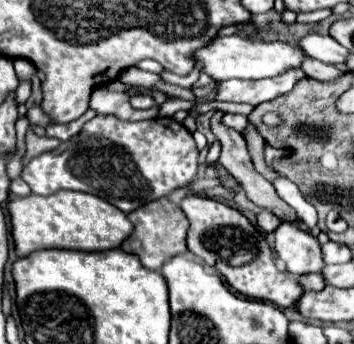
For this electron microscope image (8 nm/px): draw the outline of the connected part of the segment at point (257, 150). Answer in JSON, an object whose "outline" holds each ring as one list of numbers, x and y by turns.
{"outline":[[249,124,249,140,247,140,247,148,249,148,249,154,251,154,251,160,255,164,255,170,265,176,269,182,275,182,277,180,277,174,271,166,265,164,265,156,263,156,263,150,265,150,265,140,257,134,257,130,253,128,253,124]]}

